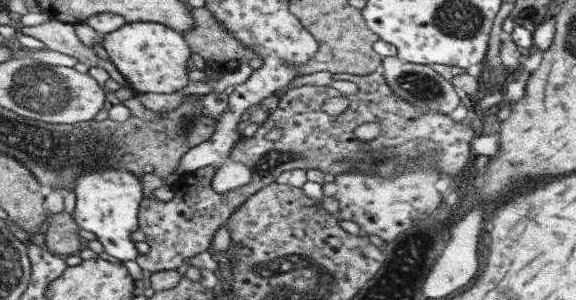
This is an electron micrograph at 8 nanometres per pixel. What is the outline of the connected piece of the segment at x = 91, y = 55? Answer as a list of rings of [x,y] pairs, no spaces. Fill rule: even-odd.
[[[53,19],[41,23],[39,25],[32,26],[32,28],[24,28],[22,34],[28,34],[28,36],[35,36],[42,42],[47,44],[49,50],[56,50],[75,56],[79,62],[87,64],[89,67],[100,67],[107,70],[111,74],[112,80],[119,83],[121,87],[130,88],[130,82],[128,78],[118,70],[118,67],[111,61],[110,58],[100,58],[96,52],[87,44],[82,44],[76,36],[75,24],[60,22]]]

